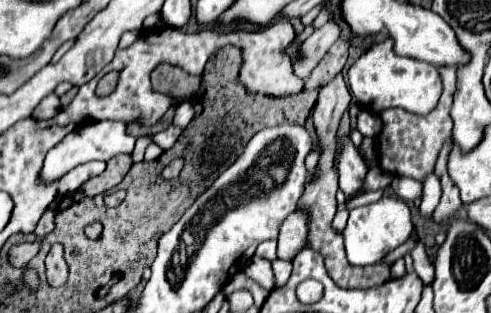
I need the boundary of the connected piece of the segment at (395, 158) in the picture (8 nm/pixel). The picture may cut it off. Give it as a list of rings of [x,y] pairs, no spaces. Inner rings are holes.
[[[440,66],[438,72],[444,82],[444,92],[440,96],[438,106],[430,114],[416,116],[402,108],[388,108],[380,112],[382,132],[378,134],[378,162],[386,172],[394,176],[410,176],[416,180],[424,180],[428,174],[434,172],[434,162],[438,158],[438,150],[442,150],[442,142],[446,142],[446,138],[452,138],[450,108],[456,90],[456,68]]]

